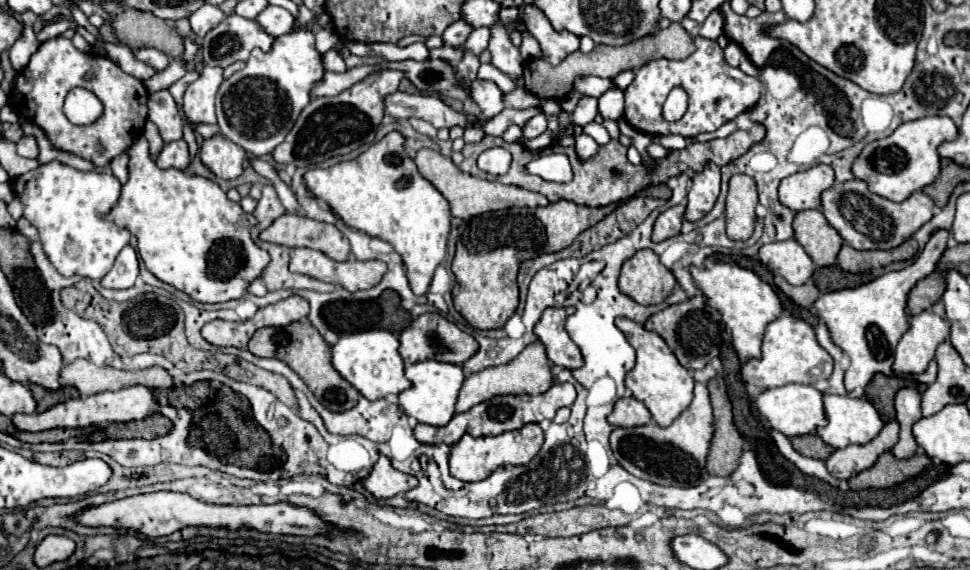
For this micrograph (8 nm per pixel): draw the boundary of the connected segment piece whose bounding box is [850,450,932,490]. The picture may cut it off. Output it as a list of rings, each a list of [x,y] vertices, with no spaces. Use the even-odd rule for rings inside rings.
[[[884,452],[880,460],[870,468],[850,478],[852,490],[866,490],[866,488],[894,488],[914,476],[918,476],[922,470],[926,470],[932,464],[930,456],[926,452],[918,452],[916,456],[908,460],[896,460],[890,452]]]

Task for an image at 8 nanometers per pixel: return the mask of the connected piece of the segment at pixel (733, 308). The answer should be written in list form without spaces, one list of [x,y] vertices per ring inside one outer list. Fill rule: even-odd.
[[[718,262],[710,270],[692,268],[692,276],[696,280],[696,286],[708,298],[708,304],[722,314],[722,320],[732,334],[732,344],[738,352],[740,362],[746,364],[750,358],[760,358],[764,330],[772,320],[776,320],[782,314],[782,302],[778,294],[772,290],[772,286],[762,282],[752,270],[726,262]]]

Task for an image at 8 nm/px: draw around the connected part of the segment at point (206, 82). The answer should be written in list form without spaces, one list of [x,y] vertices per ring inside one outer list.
[[[204,66],[200,78],[192,82],[184,94],[182,112],[192,124],[216,124],[214,96],[222,84],[222,70]]]

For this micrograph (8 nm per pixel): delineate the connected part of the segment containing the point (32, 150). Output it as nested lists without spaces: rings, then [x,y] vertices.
[[[32,136],[21,138],[17,144],[17,153],[24,158],[38,158],[38,144]]]

